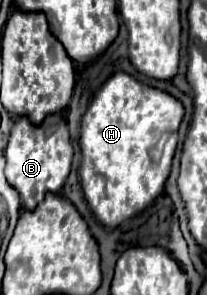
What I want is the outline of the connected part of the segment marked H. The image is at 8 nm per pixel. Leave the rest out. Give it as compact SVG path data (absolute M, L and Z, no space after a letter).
M123 72L111 76L95 94L81 122L79 142L83 158L79 178L91 212L105 228L117 228L163 194L175 150L169 150L167 144L159 164L155 164L149 158L149 148L157 144L163 132L177 134L183 114L185 110L177 98L145 86Z

